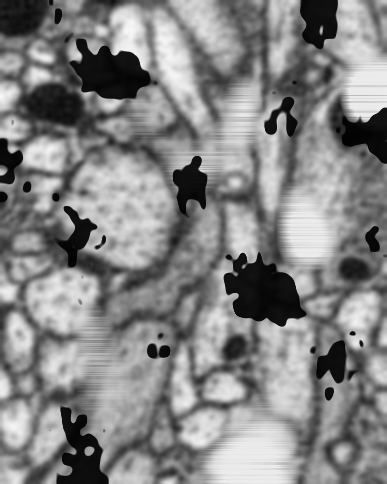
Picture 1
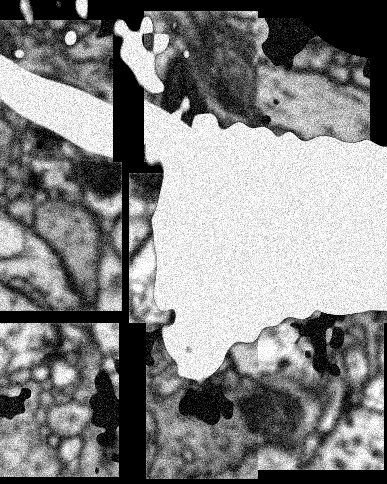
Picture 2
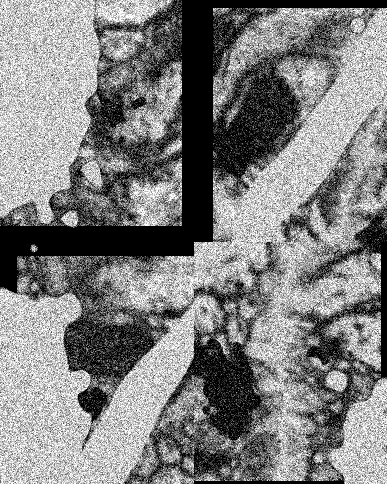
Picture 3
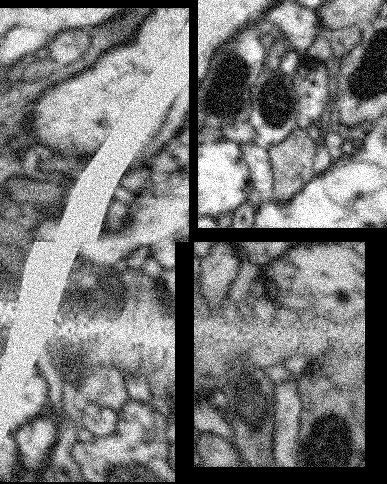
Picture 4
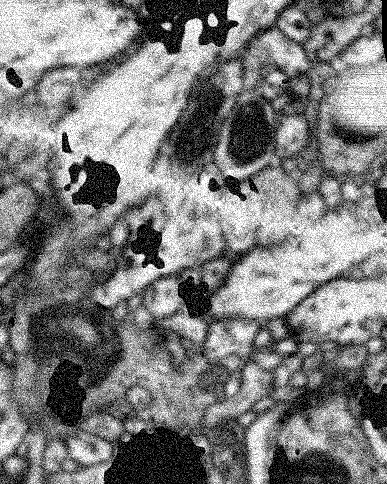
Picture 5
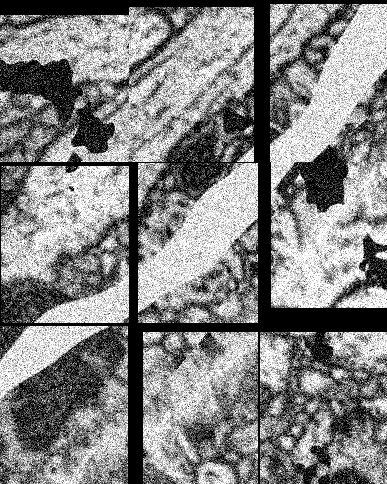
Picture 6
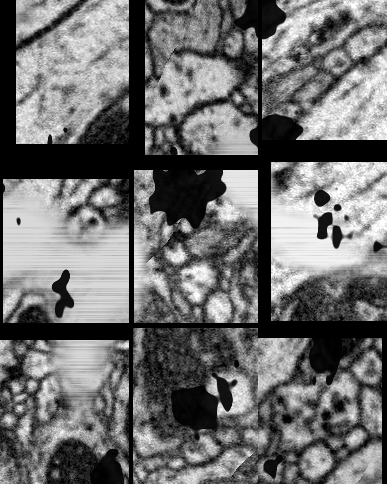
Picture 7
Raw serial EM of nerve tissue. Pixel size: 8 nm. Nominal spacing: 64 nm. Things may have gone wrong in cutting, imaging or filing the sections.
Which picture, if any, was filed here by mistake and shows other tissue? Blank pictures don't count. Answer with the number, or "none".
1

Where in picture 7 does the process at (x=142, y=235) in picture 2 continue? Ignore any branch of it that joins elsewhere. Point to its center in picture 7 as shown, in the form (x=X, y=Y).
(x=376, y=417)

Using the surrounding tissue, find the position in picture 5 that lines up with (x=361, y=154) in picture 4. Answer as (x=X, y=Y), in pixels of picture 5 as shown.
(x=365, y=195)

